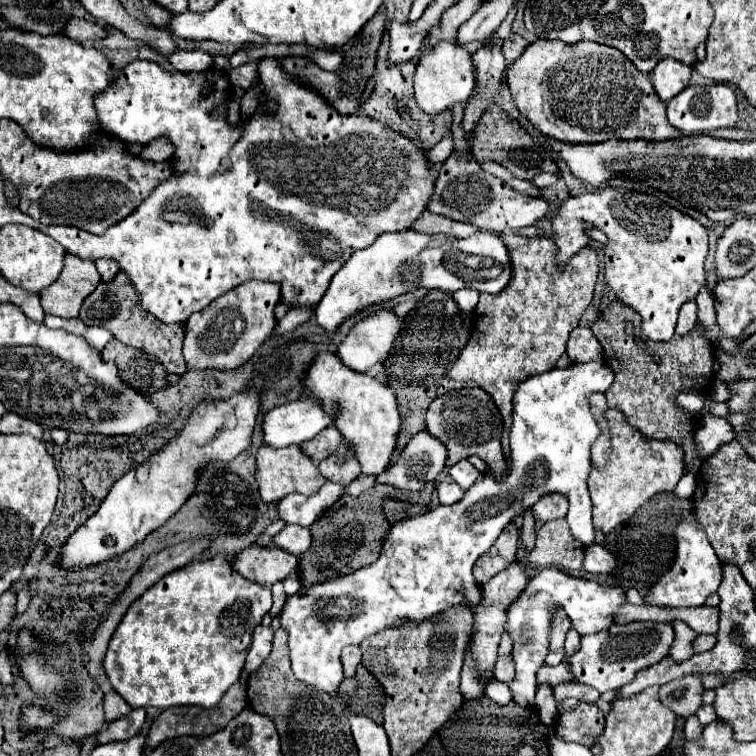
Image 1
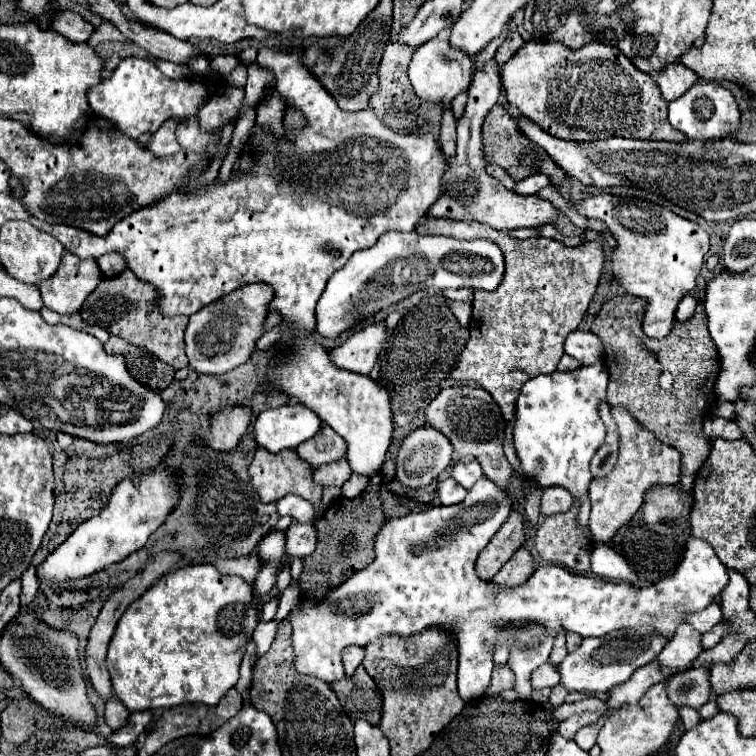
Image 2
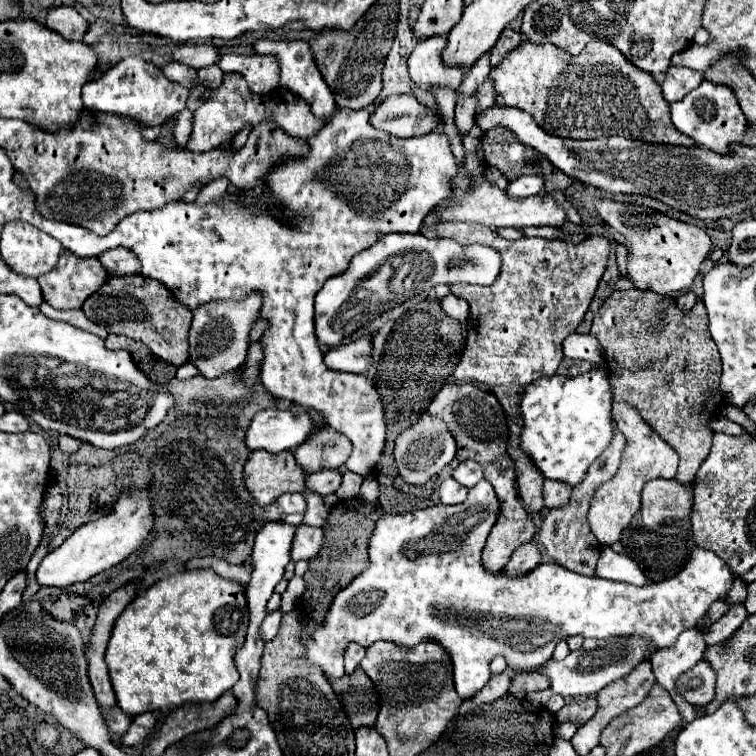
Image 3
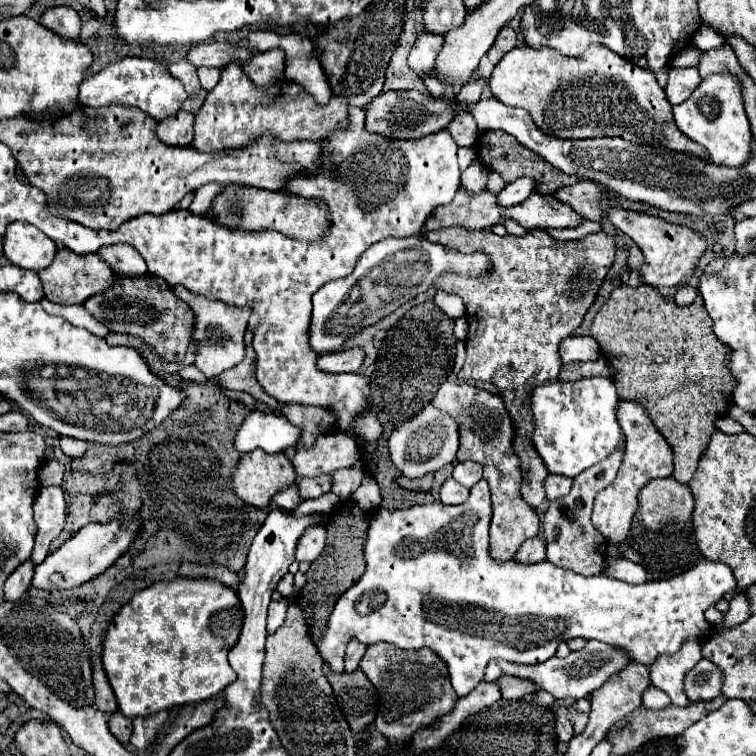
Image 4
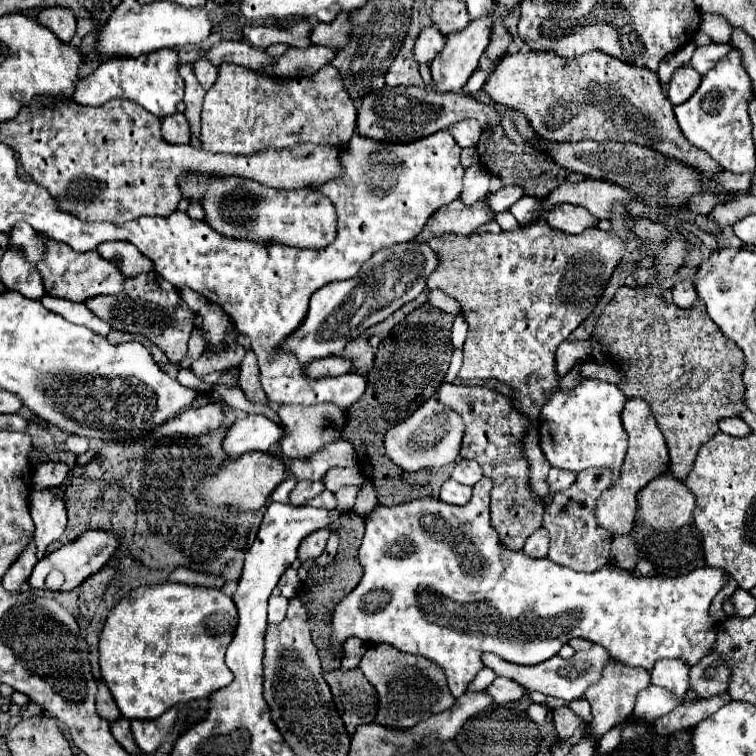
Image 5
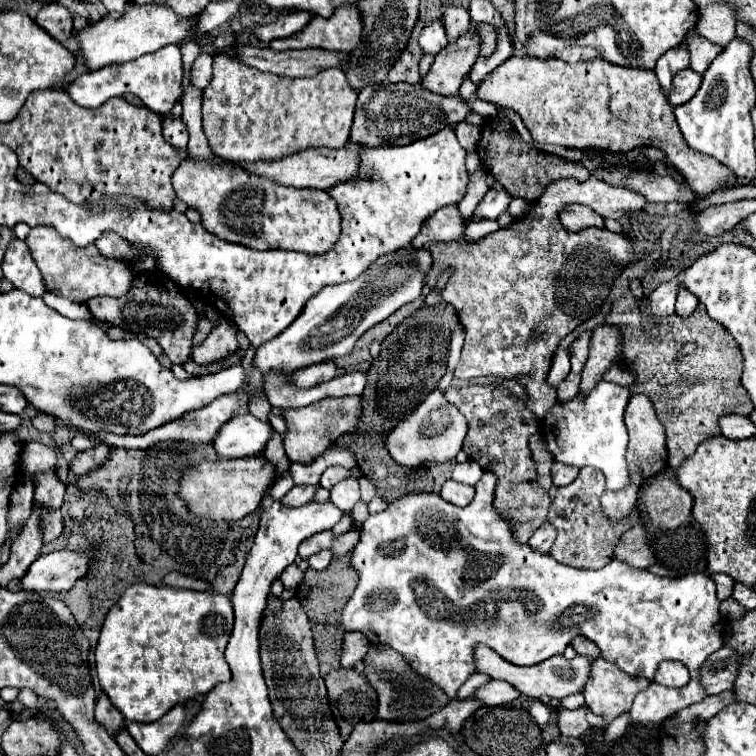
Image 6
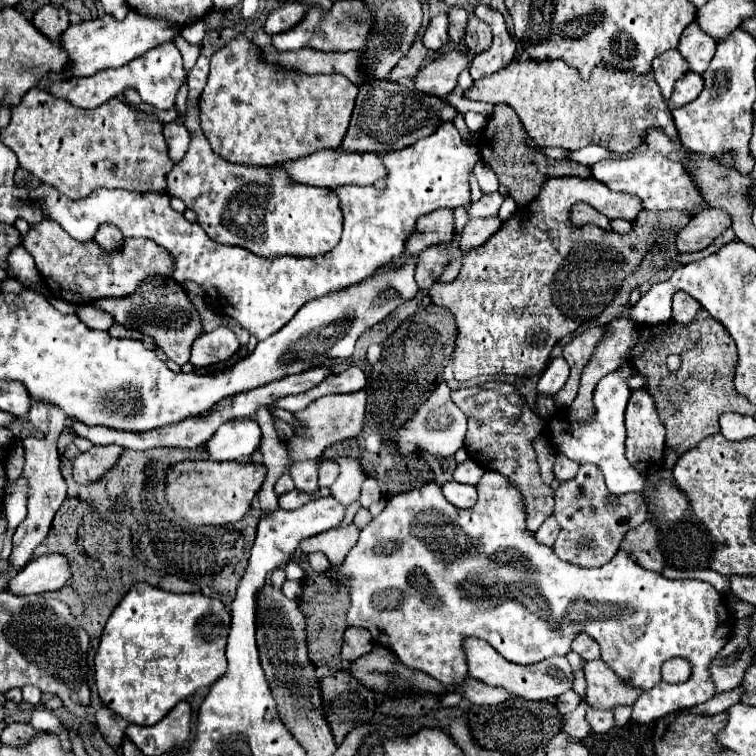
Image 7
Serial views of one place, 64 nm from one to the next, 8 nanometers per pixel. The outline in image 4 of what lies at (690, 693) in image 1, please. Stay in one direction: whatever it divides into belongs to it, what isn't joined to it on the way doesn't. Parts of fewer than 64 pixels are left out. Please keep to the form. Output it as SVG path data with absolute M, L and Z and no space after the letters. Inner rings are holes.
M702 658L686 676L684 686L686 686L686 696L692 702L706 702L712 700L716 696L720 696L722 692L722 684L724 684L724 674L720 672L720 668L716 668L712 662L708 662L706 658Z

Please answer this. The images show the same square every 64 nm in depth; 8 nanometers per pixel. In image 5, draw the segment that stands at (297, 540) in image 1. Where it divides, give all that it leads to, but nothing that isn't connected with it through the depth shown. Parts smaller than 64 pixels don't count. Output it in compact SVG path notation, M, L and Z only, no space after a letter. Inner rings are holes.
M326 528L326 530L320 530L320 532L312 532L310 536L306 536L306 538L302 540L300 548L298 548L298 558L300 558L302 562L306 562L306 560L312 560L312 558L320 556L322 550L326 548L328 536L330 536L330 530L328 530L328 528Z

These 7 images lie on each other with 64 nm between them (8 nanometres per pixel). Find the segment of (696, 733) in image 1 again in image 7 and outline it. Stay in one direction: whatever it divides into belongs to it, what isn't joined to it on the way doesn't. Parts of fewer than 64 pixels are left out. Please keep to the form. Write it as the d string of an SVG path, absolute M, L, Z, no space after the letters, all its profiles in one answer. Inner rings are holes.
M682 656L666 660L662 664L662 680L670 682L670 684L678 684L678 682L686 682L692 674L692 664L688 664L688 660L684 660Z

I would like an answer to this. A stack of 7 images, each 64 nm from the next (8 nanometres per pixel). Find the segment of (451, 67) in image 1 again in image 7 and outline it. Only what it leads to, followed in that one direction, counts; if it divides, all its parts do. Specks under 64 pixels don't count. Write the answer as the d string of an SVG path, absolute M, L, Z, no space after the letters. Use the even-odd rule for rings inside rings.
M440 12L430 20L428 30L424 32L424 46L428 50L440 50L448 42L448 14Z

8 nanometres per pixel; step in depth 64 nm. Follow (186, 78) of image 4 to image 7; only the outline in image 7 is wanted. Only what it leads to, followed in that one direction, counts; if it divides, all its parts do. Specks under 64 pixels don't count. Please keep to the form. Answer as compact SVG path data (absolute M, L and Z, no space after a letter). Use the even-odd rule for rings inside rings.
M188 102L184 124L192 132L192 142L186 156L178 164L174 164L174 168L166 176L168 194L180 198L186 204L186 208L196 212L198 224L214 242L228 244L228 246L242 246L264 258L286 256L286 254L320 256L320 254L330 252L340 242L342 212L340 212L340 202L334 190L316 188L308 184L296 184L294 180L288 180L288 176L284 176L284 170L280 166L246 168L242 164L228 164L224 158L212 152L206 136L200 132L198 106L192 102Z

